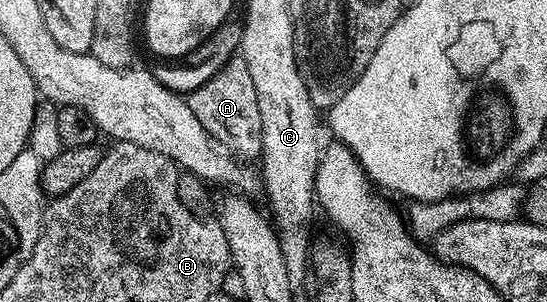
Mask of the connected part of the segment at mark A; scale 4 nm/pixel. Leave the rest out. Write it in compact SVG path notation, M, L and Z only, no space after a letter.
M232 57L209 81L186 96L193 117L229 154L240 161L258 160L263 153L261 141L261 109L257 109L257 89L249 77L249 65L241 57Z

